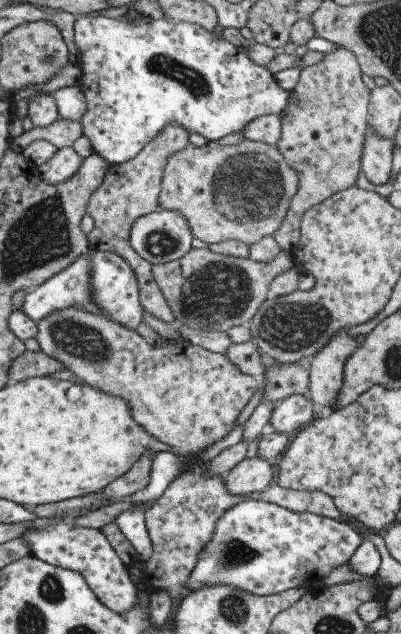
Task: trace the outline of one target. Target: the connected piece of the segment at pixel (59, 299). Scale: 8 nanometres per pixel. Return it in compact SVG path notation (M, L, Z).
M91 251L81 252L81 256L77 256L67 268L59 270L57 274L49 276L45 282L26 292L25 299L21 302L20 312L23 312L32 322L37 323L41 318L51 316L57 310L65 310L65 308L73 306L75 310L85 310L85 312L91 312L91 314L97 314L97 316L103 316L103 318L108 319L109 316L105 316L101 312L101 308L91 298L91 286L89 286L89 278L91 278L89 276L89 264L91 264L91 258L89 258L89 254L91 254Z

